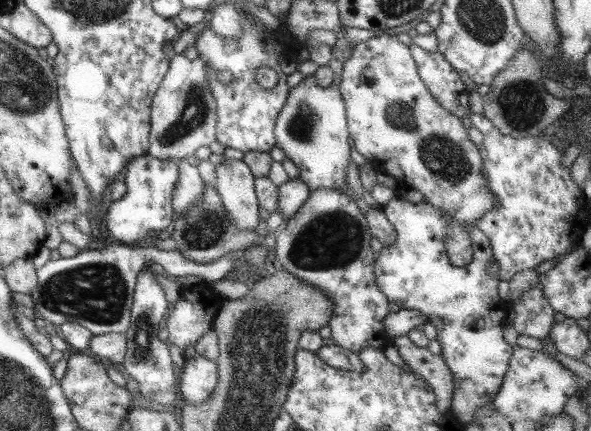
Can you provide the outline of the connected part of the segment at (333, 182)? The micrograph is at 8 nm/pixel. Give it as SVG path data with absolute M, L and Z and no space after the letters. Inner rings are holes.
M304 76L296 87L289 89L286 102L273 130L275 147L282 150L296 169L298 177L310 190L342 191L350 162L351 144L345 119L345 104L336 85L319 87L314 76Z

